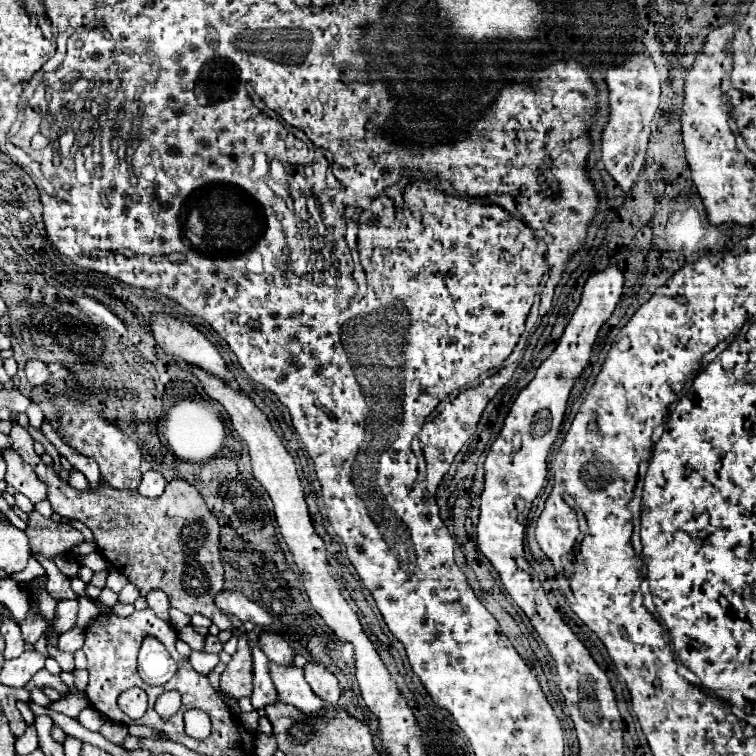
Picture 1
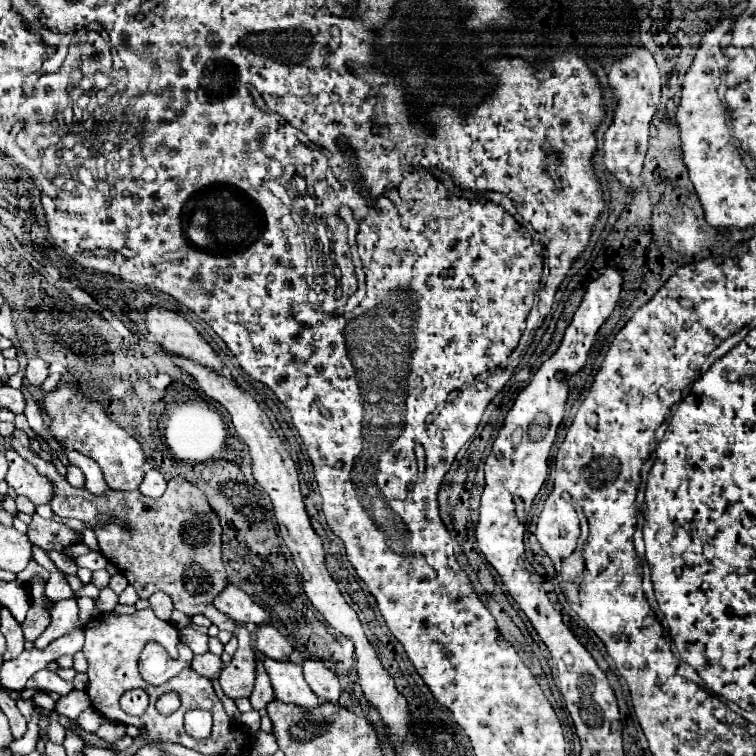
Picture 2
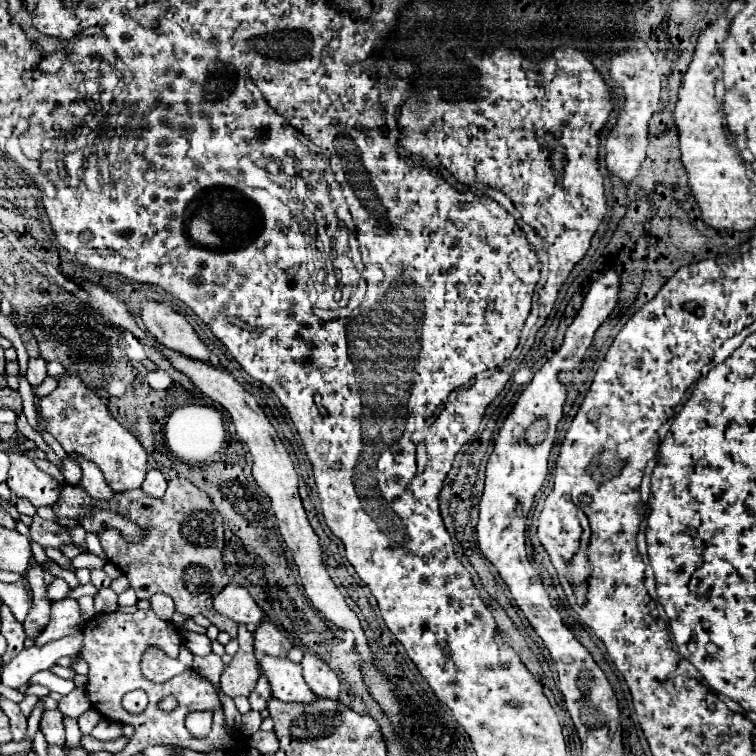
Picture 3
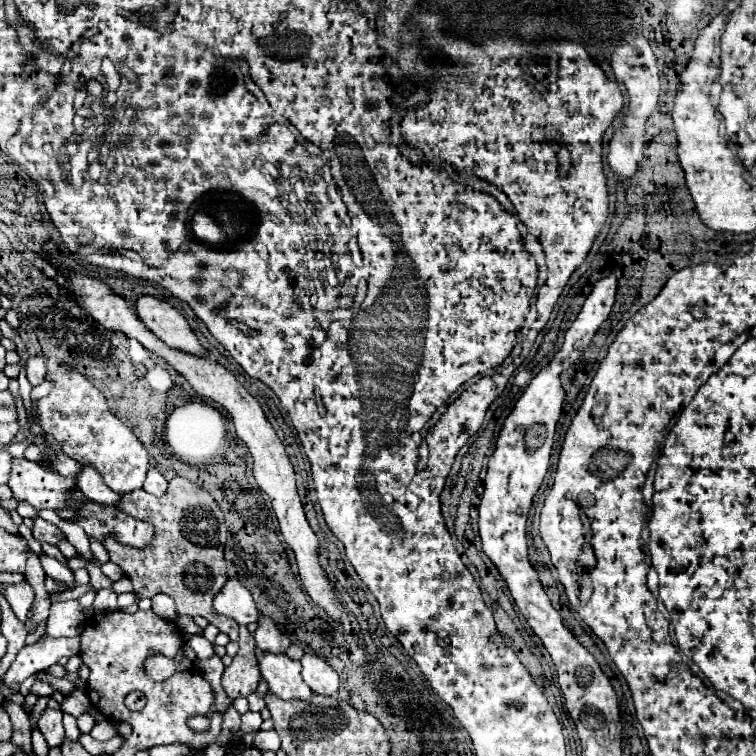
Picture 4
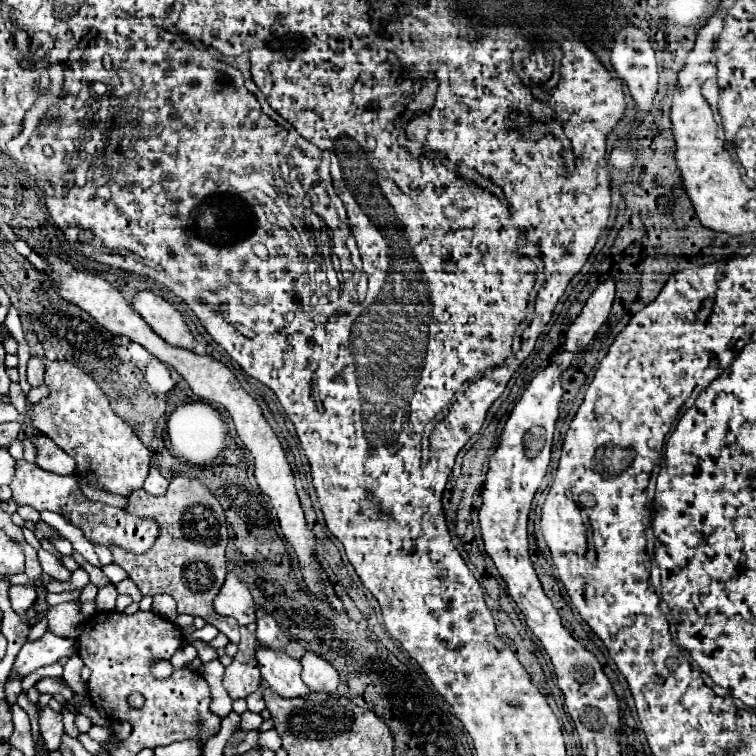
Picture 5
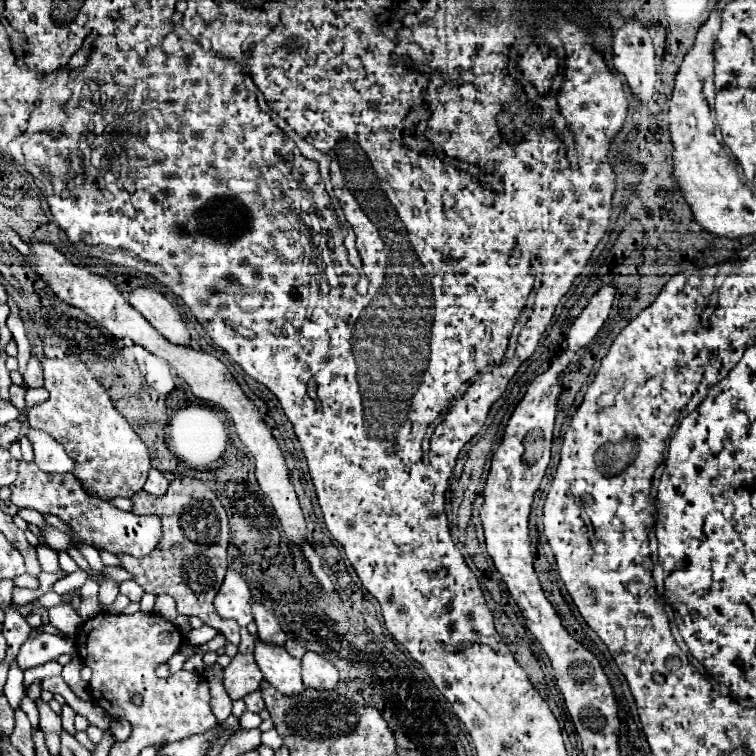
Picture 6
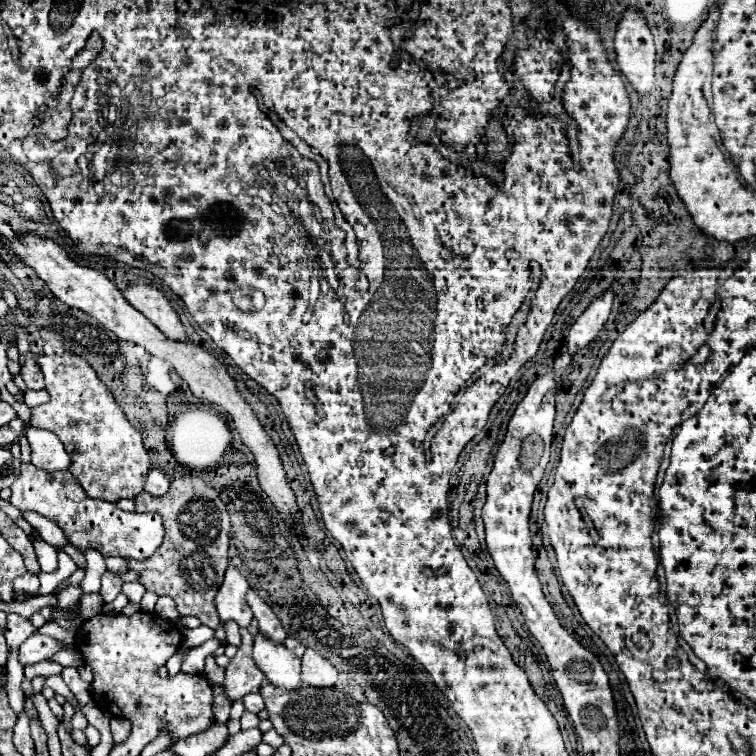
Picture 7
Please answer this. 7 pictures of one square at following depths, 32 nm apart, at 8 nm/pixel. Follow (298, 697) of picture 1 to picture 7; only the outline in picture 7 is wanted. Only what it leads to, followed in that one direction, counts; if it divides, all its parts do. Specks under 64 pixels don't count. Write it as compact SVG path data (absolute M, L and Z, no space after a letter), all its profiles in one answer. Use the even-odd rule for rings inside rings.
M258 634L254 638L254 662L266 674L270 684L284 688L286 692L300 688L300 658L286 650L284 644L276 644Z

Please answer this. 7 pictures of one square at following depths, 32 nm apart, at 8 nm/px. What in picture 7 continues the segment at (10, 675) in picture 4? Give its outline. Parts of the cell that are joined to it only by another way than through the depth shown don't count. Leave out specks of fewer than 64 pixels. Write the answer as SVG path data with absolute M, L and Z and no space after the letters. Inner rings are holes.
M34 632L22 646L20 646L20 654L18 660L22 666L32 666L36 662L44 662L44 660L52 660L54 654L58 654L64 646L52 638L52 636L44 636L40 632Z

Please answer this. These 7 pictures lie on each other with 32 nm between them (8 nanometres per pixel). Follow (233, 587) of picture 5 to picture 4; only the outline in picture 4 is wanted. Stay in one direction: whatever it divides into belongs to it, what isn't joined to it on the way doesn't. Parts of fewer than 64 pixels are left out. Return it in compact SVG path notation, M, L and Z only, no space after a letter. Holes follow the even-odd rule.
M234 578L226 582L226 586L222 588L220 594L216 594L214 610L218 614L234 618L238 624L258 622L258 618L260 618L260 610L256 608L252 594Z

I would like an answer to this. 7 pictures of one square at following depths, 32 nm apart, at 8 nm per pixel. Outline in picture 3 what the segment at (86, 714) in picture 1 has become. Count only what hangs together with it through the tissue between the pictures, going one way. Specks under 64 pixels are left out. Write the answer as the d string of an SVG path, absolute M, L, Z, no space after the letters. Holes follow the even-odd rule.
M88 710L88 712L84 712L84 714L78 718L78 726L80 726L82 734L90 734L90 732L98 726L98 722L100 722L100 720L102 720L102 718L100 718L100 714L98 714L98 712Z

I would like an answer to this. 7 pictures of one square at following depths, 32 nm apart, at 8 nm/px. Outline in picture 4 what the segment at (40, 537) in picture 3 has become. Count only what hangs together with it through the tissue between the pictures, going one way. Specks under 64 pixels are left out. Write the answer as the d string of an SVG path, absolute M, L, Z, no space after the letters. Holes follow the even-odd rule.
M34 518L34 528L32 528L32 536L38 542L48 542L48 544L60 544L62 540L66 540L66 536L62 534L62 530L56 524L50 524L42 518Z

